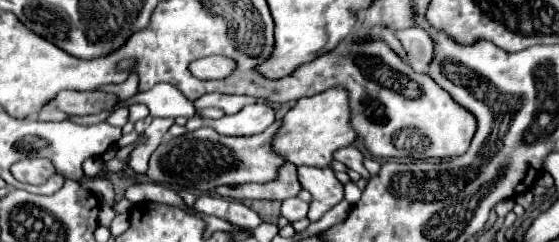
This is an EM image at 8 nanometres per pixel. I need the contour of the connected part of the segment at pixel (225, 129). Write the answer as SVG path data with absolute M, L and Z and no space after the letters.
M253 103L253 105L245 105L235 115L227 115L217 121L205 119L203 125L213 127L221 135L237 137L237 135L257 135L257 133L265 131L273 121L275 121L275 113L269 105Z

